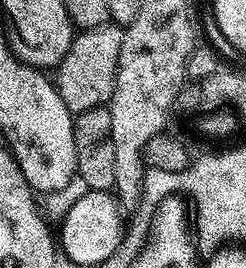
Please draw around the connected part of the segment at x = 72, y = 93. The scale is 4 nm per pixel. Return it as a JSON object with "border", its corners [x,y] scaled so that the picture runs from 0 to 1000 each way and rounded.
{"border":[[[467,90],[333,112],[297,138],[285,194],[268,194],[268,209],[220,261],[220,317],[252,358],[280,429],[305,433],[386,396],[451,384],[500,146],[500,108]]]}

